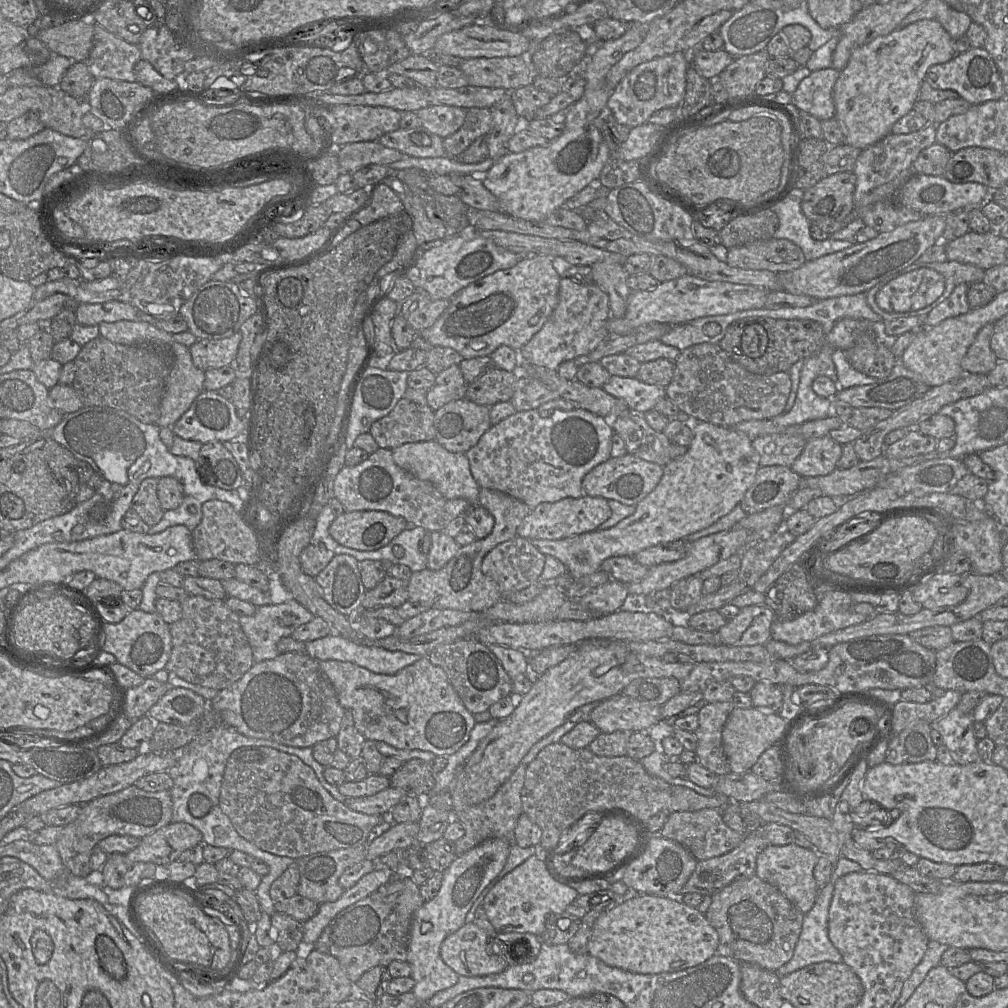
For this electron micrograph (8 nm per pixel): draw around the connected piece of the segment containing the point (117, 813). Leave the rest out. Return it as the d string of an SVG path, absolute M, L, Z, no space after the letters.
M131 785L82 805L77 818L63 827L55 846L71 874L86 877L92 871L90 856L99 841L110 835L148 836L172 821L172 810L170 791L147 792Z

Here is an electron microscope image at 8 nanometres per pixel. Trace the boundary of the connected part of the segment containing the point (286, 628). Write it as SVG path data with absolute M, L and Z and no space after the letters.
M293 598L279 604L256 607L255 614L252 616L240 616L239 623L251 646L254 663L276 658L279 655L278 641L291 636L299 626L308 623L313 617L310 611Z

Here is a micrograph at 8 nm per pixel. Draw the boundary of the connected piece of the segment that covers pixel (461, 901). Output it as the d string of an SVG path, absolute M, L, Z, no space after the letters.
M488 839L476 847L458 855L443 872L439 893L415 912L412 918L407 962L415 982L412 990L421 1006L441 990L454 986L460 975L442 959L442 942L466 922L466 916L485 887L501 872L510 851L510 843L503 839Z

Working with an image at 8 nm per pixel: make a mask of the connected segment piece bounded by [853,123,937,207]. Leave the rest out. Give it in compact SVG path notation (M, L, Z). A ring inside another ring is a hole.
M928 123L923 129L909 134L890 133L876 143L864 148L857 157L853 173L856 176L855 207L863 207L863 200L877 187L895 179L912 167L920 152L936 143L936 126Z

